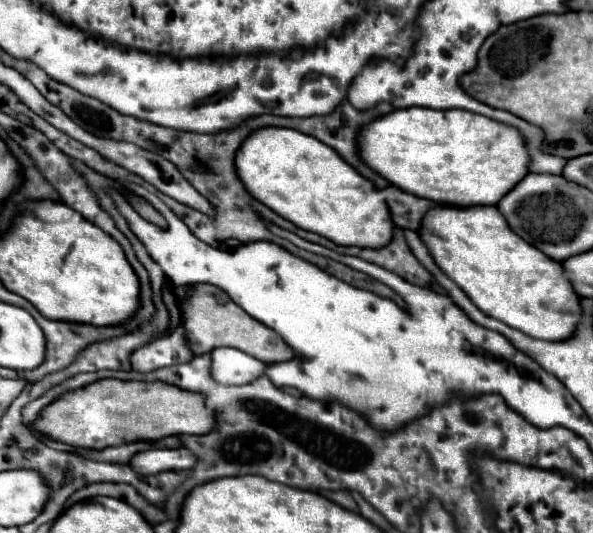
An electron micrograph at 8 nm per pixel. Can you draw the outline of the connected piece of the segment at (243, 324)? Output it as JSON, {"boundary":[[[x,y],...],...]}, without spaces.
{"boundary":[[[194,285],[192,289],[194,291],[188,297],[188,301],[182,303],[182,311],[184,311],[184,327],[188,333],[192,351],[196,355],[210,353],[216,347],[236,347],[266,363],[282,363],[298,357],[274,329],[246,315],[246,311],[242,311],[242,307],[238,307],[222,289],[214,285]]]}

